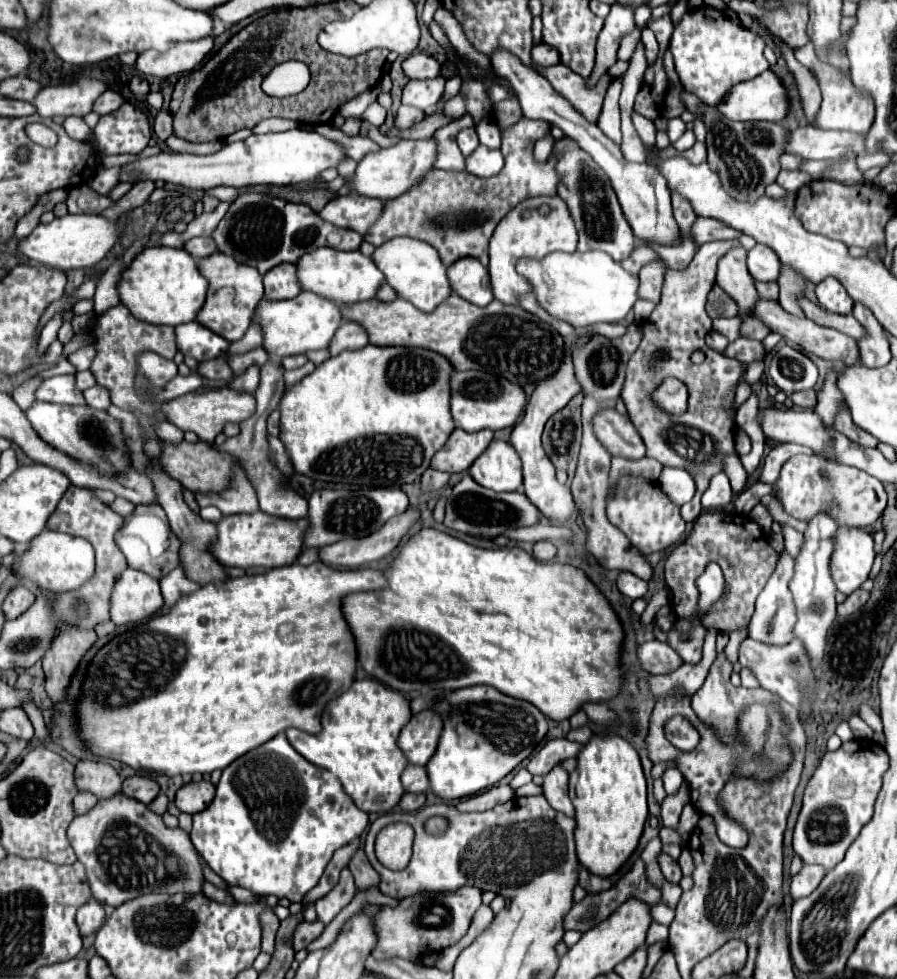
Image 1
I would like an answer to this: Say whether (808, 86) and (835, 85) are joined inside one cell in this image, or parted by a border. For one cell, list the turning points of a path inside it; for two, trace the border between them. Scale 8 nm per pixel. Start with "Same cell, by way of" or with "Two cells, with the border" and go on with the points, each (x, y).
Two cells, with the border (793, 49), (797, 61), (815, 75), (821, 89), (821, 107), (817, 110), (812, 124)

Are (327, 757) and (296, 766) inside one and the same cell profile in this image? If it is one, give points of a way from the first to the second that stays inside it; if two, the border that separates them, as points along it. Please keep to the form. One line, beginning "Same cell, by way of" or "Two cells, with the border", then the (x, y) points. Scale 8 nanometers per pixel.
Two cells, with the border (285, 732), (290, 745), (304, 759), (307, 759), (312, 765), (316, 765), (320, 769), (327, 769), (337, 780), (340, 780), (346, 792)

